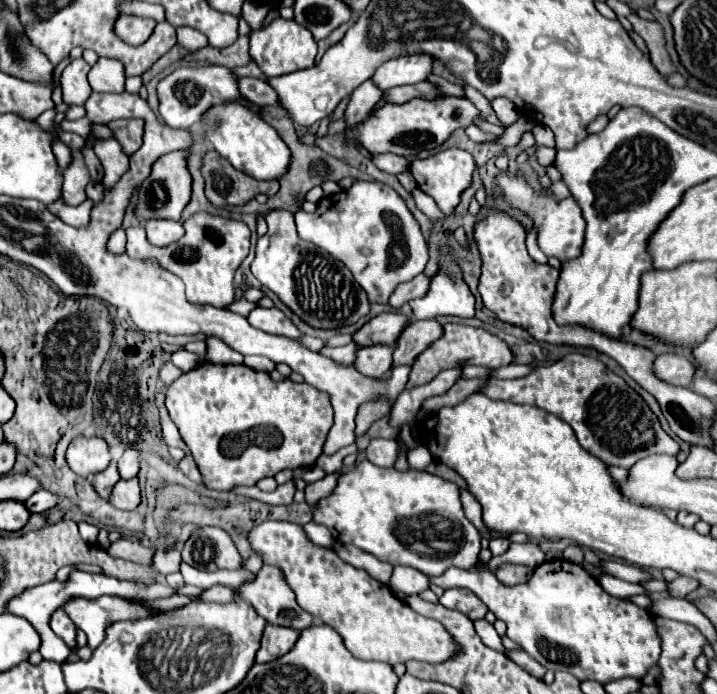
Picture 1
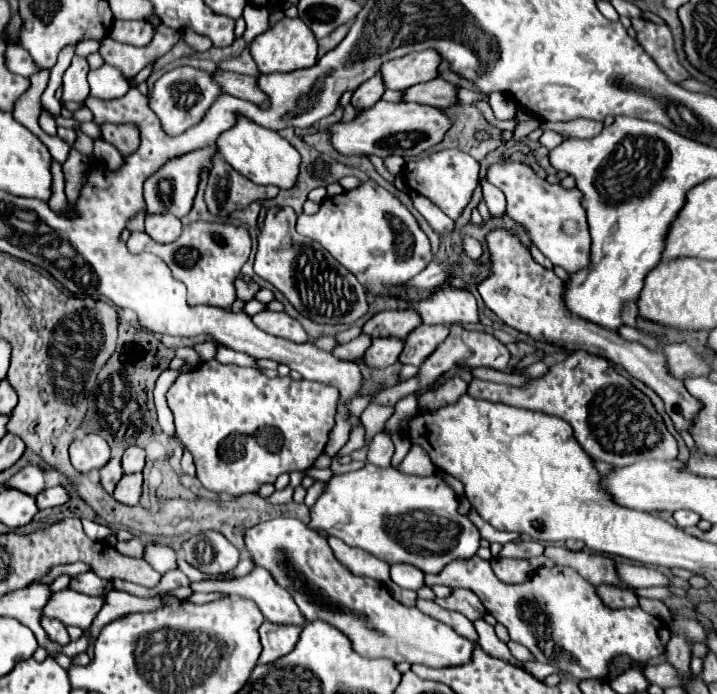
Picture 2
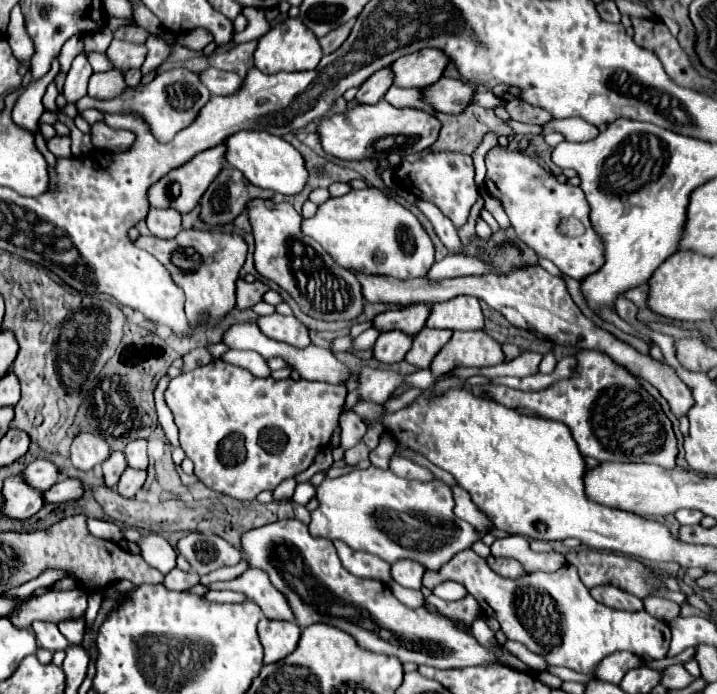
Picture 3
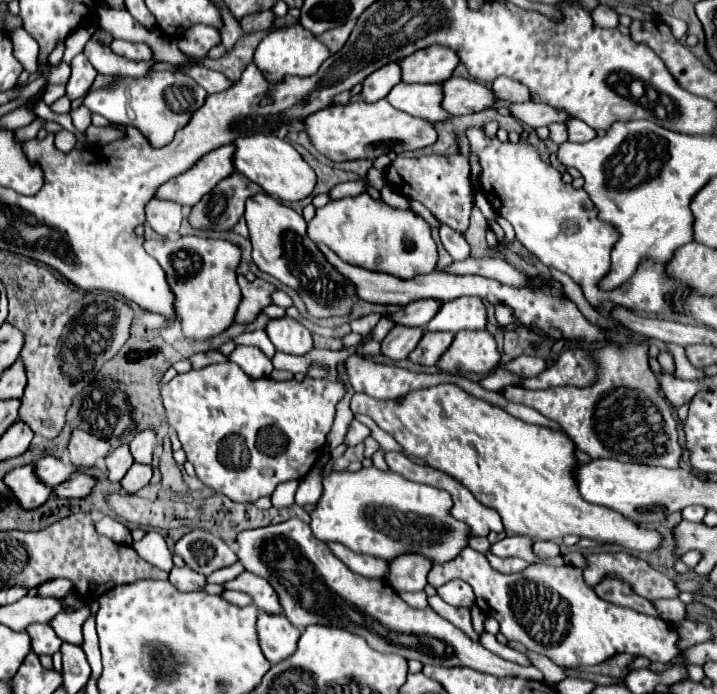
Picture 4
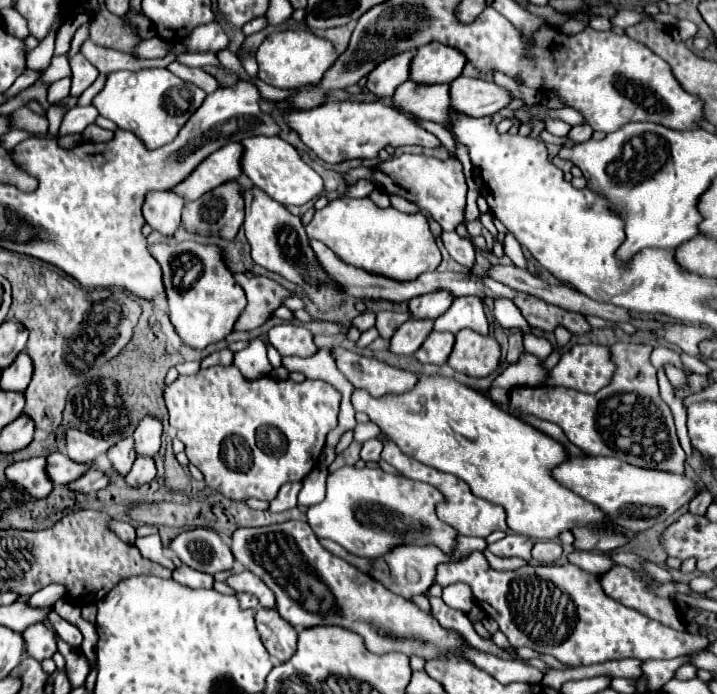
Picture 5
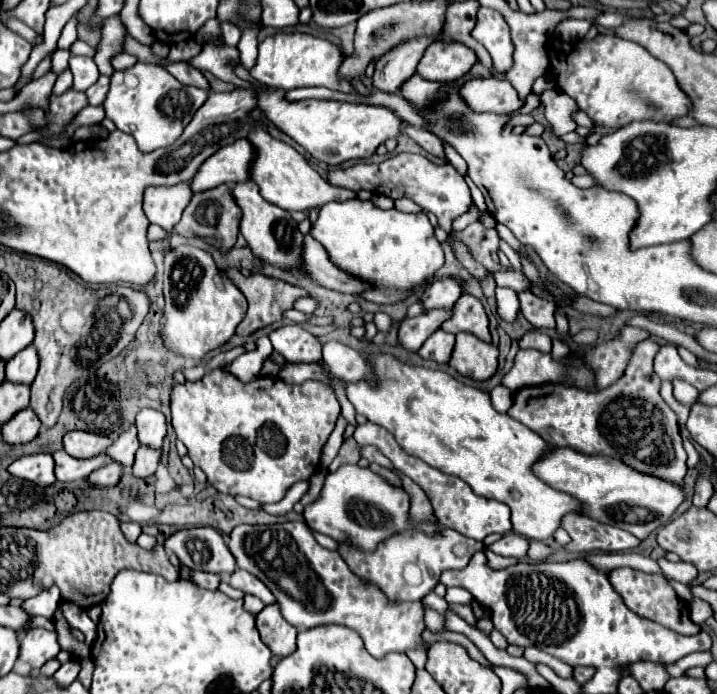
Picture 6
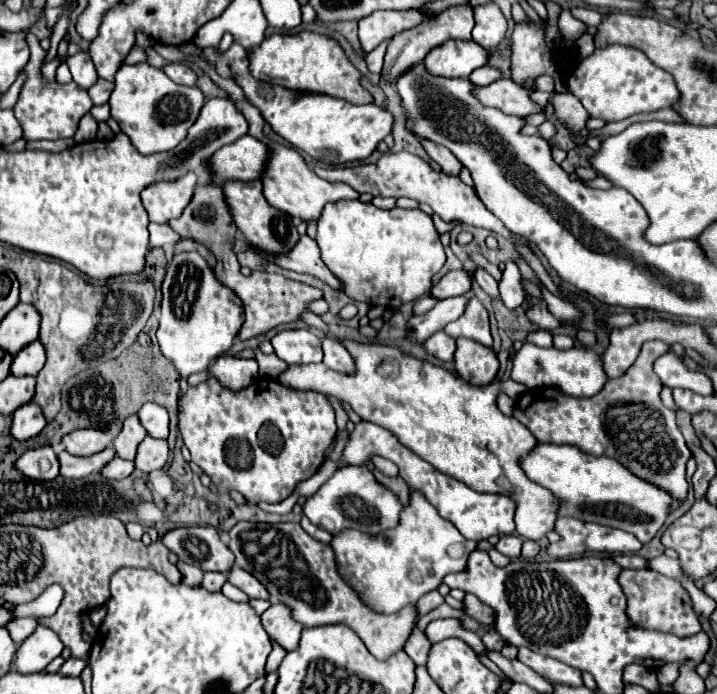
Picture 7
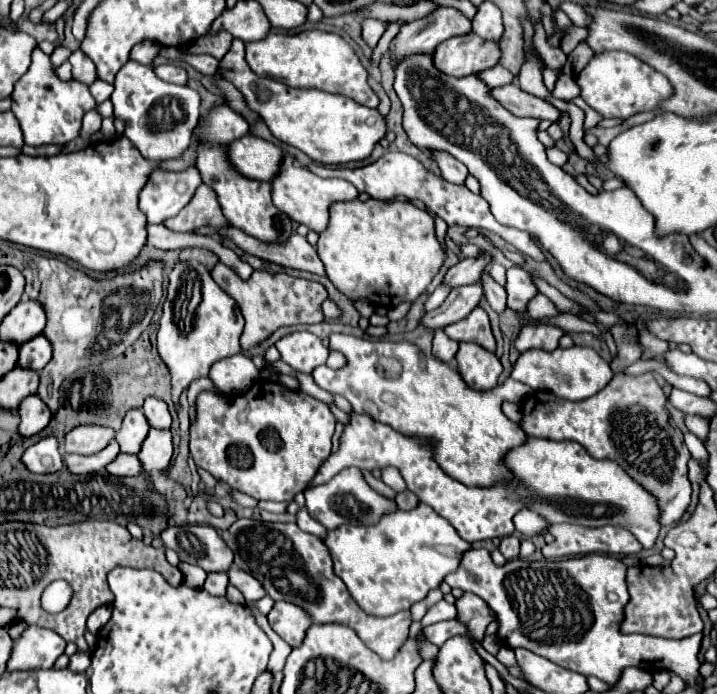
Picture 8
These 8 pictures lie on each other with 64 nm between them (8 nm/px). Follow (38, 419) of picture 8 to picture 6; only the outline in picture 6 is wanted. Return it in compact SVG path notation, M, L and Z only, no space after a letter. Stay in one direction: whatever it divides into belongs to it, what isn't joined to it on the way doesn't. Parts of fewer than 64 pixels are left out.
M24 408L2 426L2 440L10 446L26 444L36 438L38 428L40 428L40 420L36 420L36 414L30 408Z

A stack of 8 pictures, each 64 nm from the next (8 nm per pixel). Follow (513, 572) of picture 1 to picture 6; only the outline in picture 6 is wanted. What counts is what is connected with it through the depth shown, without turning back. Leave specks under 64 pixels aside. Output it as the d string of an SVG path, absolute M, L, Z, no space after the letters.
M486 548L484 552L486 552L486 558L488 558L488 564L490 564L494 570L504 570L504 568L510 568L510 566L514 566L514 564L520 562L518 558L504 558L504 556L498 556L498 554L490 552L488 548Z

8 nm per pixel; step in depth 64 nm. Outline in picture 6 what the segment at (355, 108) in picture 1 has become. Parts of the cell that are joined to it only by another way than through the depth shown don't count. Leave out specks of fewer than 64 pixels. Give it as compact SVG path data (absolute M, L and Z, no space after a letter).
M432 38L410 40L408 44L400 44L400 48L394 48L392 52L388 52L388 56L380 58L374 68L372 86L388 94L398 92L404 80L408 80L416 72L416 64L430 42Z

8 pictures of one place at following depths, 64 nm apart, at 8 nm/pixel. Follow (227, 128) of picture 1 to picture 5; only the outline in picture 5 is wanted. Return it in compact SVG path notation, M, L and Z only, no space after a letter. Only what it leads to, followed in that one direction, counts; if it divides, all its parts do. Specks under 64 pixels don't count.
M266 136L244 138L242 146L244 146L240 160L242 172L252 180L254 186L262 188L276 202L284 206L302 206L322 192L322 178L300 158L296 148L292 148L282 138L266 138Z

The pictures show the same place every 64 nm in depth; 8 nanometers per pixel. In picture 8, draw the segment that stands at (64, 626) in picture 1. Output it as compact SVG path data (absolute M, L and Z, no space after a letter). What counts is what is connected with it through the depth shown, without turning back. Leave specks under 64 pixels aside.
M30 626L14 642L14 650L8 660L8 672L52 668L64 648L66 642L56 632L40 626Z

